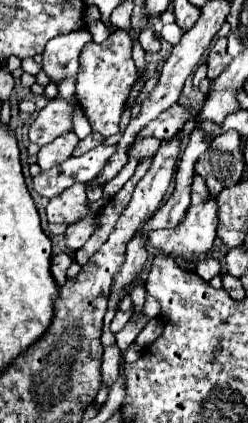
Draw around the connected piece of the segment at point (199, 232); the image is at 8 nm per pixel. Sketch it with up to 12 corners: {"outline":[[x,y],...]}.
{"outline":[[194,176],[184,220],[154,230],[150,244],[168,256],[194,260],[216,238],[216,202]]}

